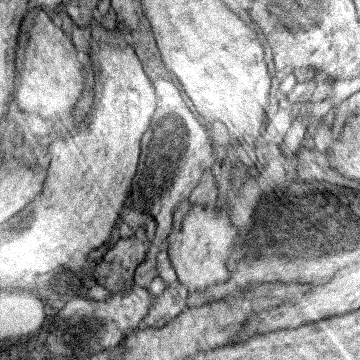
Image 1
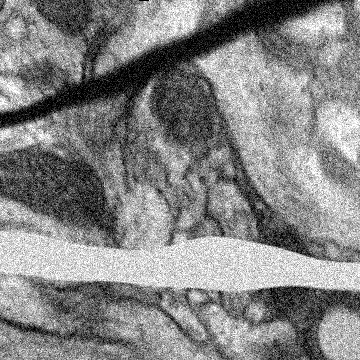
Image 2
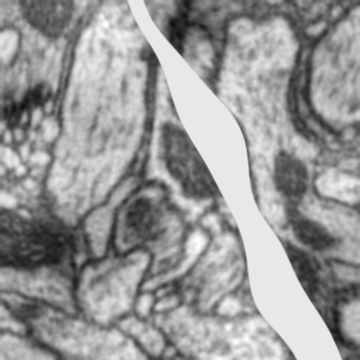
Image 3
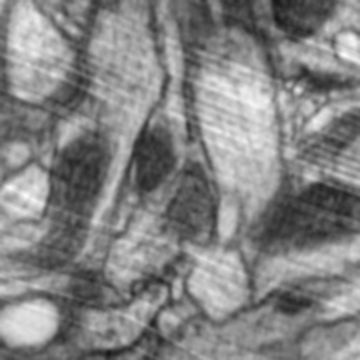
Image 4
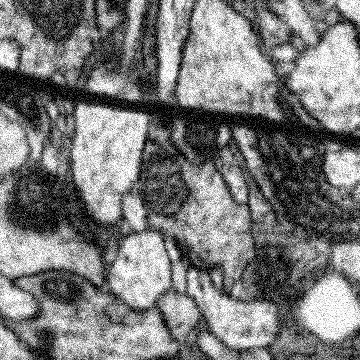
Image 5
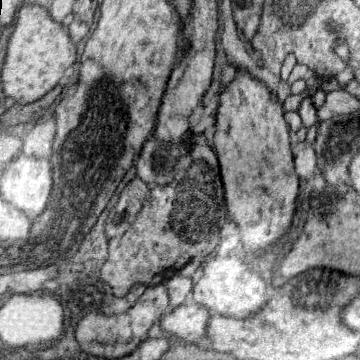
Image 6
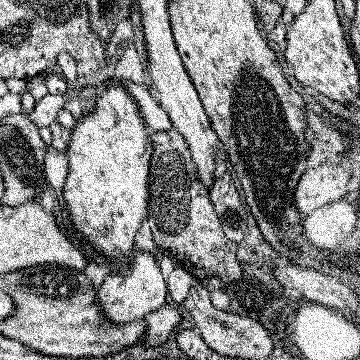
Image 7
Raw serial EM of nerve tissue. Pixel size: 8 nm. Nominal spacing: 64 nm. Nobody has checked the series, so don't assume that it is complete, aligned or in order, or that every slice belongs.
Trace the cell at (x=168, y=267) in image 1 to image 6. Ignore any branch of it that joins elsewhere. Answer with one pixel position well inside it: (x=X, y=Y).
(x=180, y=288)

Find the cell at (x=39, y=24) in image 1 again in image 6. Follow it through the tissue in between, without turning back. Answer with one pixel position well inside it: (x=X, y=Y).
(x=39, y=55)

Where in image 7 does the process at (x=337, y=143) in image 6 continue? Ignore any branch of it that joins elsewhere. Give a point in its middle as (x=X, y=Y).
(x=18, y=148)

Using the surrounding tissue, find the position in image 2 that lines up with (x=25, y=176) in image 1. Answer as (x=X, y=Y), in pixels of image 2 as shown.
(x=335, y=107)

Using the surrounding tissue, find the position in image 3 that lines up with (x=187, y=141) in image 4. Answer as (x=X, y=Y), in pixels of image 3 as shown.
(x=151, y=146)

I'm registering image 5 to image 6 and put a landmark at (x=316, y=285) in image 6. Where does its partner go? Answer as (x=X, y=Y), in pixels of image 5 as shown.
(x=52, y=279)

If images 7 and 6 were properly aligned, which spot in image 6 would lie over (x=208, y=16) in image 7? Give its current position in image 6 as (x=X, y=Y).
(x=146, y=0)

